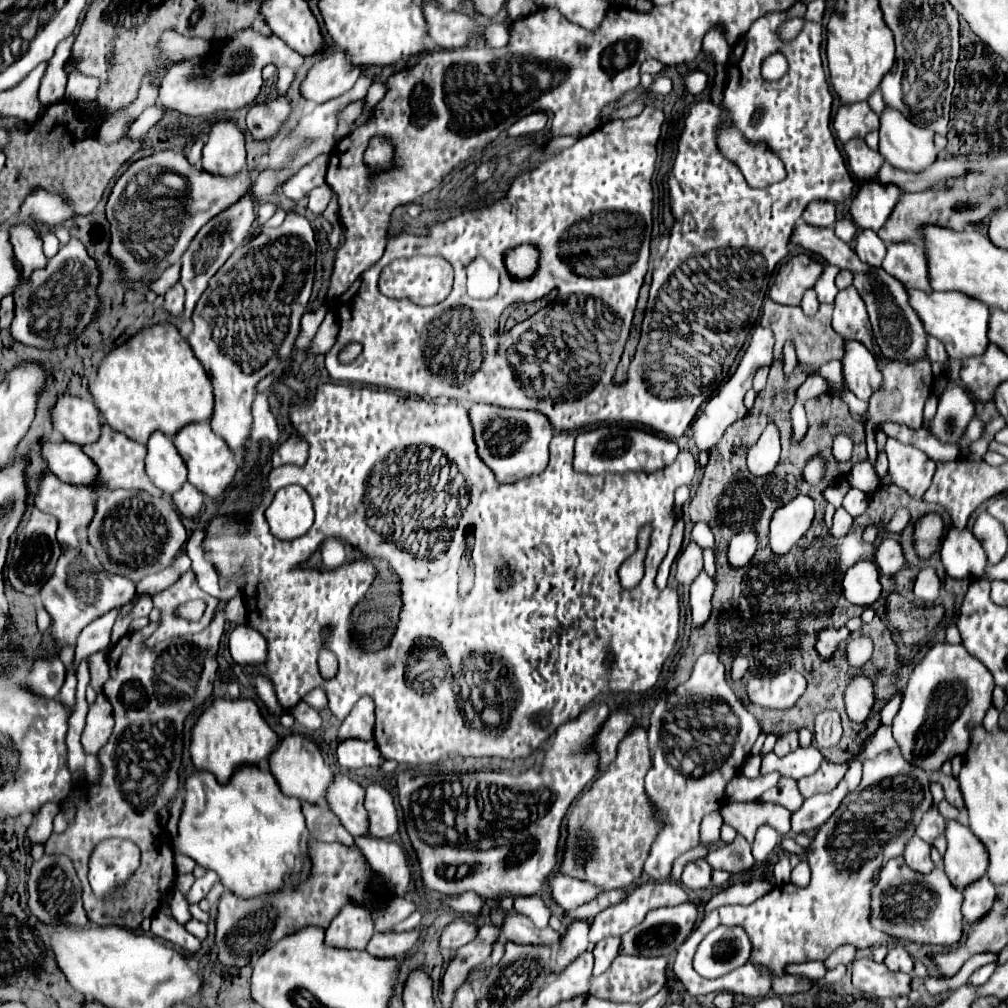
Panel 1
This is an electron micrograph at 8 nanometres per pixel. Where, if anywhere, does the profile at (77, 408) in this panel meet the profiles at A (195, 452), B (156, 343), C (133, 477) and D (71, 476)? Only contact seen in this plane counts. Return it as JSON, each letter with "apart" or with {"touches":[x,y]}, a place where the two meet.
{"A":"apart","B":{"touches":[99,411]},"C":{"touches":[98,439]},"D":{"touches":[71,442]}}

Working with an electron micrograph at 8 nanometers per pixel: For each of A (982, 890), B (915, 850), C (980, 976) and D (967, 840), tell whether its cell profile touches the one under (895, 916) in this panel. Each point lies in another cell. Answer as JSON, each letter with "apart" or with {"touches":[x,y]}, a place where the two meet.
{"A":{"touches":[962,902]},"B":{"touches":[914,869]},"C":"apart","D":{"touches":[949,879]}}

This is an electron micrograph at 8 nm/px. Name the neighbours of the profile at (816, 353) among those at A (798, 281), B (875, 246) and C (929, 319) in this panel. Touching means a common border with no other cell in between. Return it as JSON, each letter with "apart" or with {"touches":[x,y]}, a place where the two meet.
{"A":{"touches":[785,304]},"B":"apart","C":"apart"}

